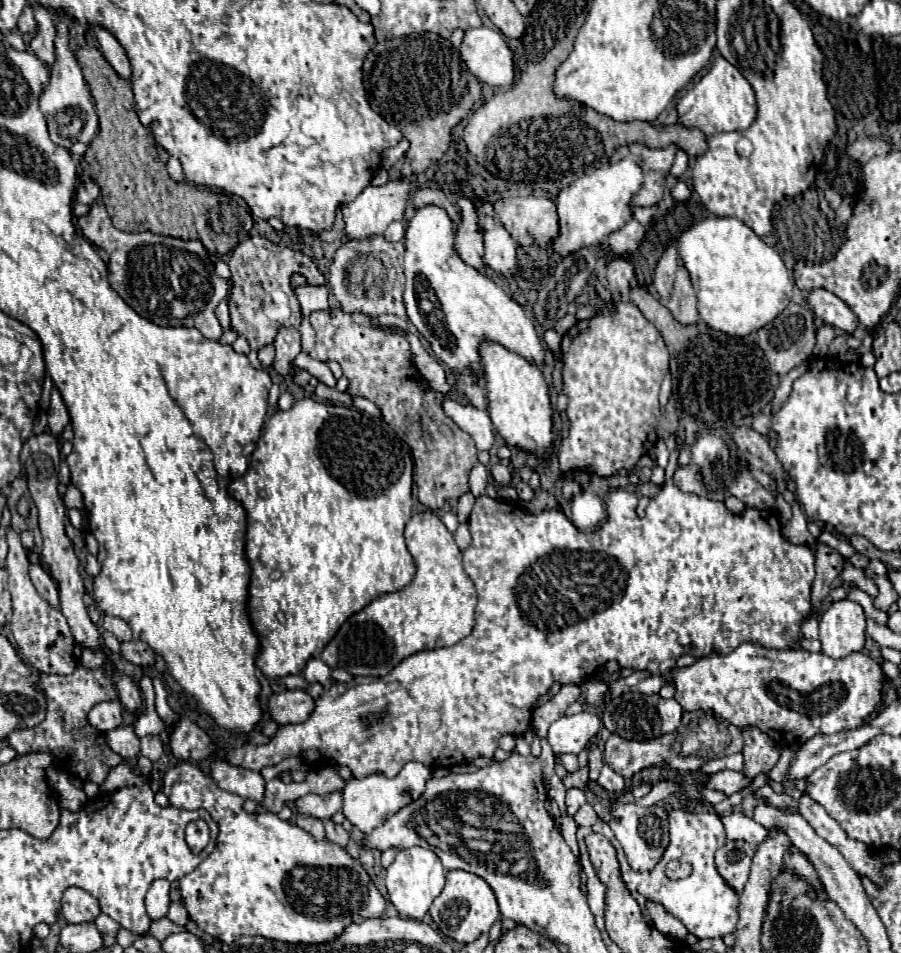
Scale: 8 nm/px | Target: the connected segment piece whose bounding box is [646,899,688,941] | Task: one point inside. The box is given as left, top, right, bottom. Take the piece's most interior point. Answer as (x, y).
(665, 923)

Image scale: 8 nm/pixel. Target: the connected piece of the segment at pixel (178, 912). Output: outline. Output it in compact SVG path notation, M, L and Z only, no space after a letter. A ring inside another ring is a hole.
M180 901L170 903L168 919L170 919L170 921L174 921L176 925L180 925L180 927L184 927L184 925L188 923L188 913L186 913L186 909L184 909L184 905L182 905Z

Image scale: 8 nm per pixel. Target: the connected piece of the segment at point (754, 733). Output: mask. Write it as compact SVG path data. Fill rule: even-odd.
M744 727L744 773L748 777L756 777L758 773L768 773L780 757L780 747L760 729Z

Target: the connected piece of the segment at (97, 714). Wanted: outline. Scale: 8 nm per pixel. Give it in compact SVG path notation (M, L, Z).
M104 701L92 707L92 711L88 713L88 721L98 731L112 731L122 725L122 713L124 709L118 701Z

